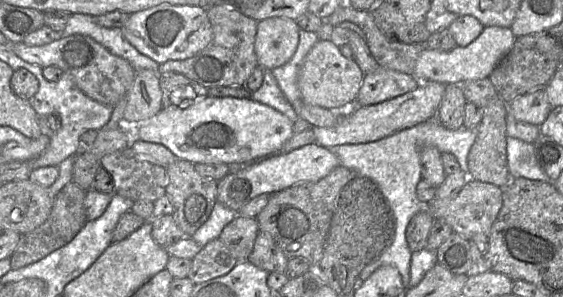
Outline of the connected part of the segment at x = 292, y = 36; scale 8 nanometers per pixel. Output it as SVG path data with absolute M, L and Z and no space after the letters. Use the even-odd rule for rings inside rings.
M287 17L258 21L254 42L258 66L272 70L287 63L296 52L299 30L296 20Z

